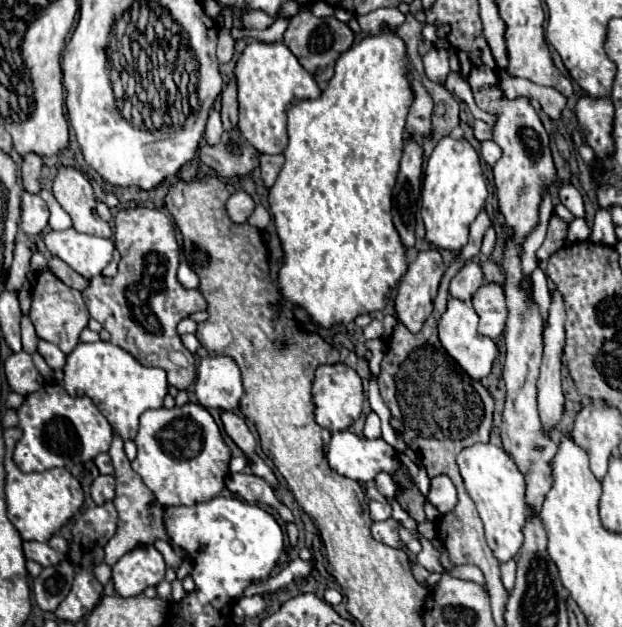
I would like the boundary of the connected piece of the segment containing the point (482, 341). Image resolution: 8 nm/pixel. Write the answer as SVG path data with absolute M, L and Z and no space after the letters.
M449 297L447 311L439 319L439 341L441 341L443 349L459 363L459 367L473 381L485 379L491 373L493 359L497 357L497 345L489 337L485 337L477 331L477 321L479 321L479 317L477 317L475 309L469 303L463 303L463 301L453 299L453 297Z

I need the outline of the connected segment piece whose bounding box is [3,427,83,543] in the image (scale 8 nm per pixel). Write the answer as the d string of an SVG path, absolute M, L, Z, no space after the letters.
M9 427L3 431L5 437L5 471L7 471L7 515L15 525L23 541L41 541L47 543L51 535L55 535L83 505L83 489L79 481L63 467L49 469L45 473L21 473L13 463L11 455L15 443L21 439L19 427Z

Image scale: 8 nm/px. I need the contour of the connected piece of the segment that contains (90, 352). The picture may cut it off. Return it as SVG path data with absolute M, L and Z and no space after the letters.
M111 341L79 343L69 355L63 367L63 385L69 395L85 395L95 401L101 413L111 423L113 431L123 439L135 439L139 427L139 415L147 409L163 407L167 395L167 375L159 367L141 365L129 351L113 345Z

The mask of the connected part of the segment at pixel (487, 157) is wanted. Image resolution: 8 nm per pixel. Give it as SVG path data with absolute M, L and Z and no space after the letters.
M481 141L481 157L489 167L493 167L501 157L501 149L495 145L495 141Z

